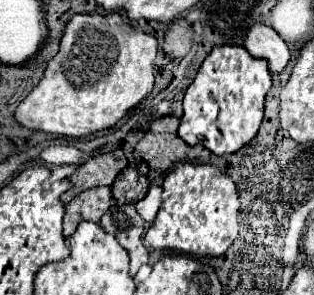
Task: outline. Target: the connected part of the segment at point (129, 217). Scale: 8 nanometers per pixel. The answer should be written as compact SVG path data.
M113 205L99 223L105 231L113 233L119 241L119 245L129 253L129 275L135 277L141 265L147 263L149 251L143 245L143 233L145 233L145 221L135 211L135 205Z

